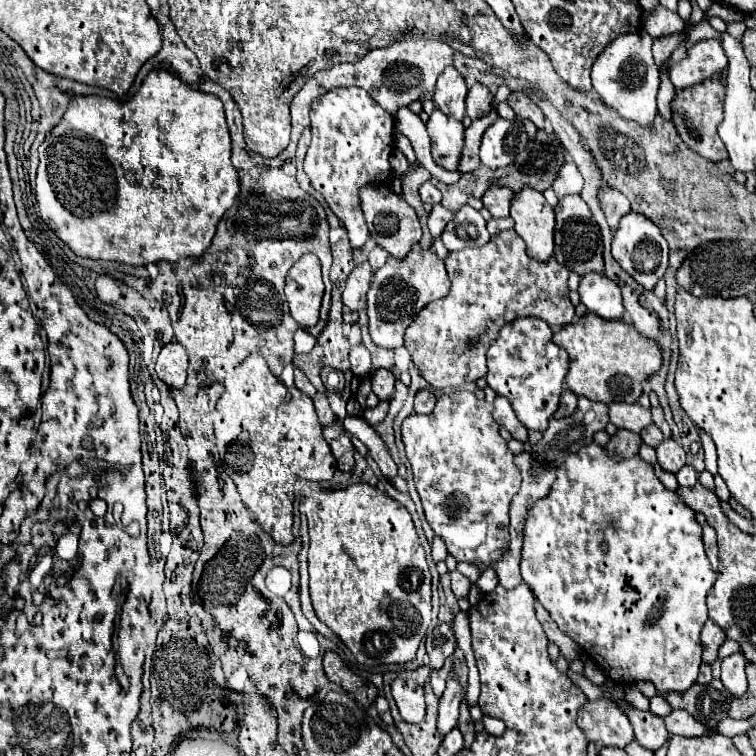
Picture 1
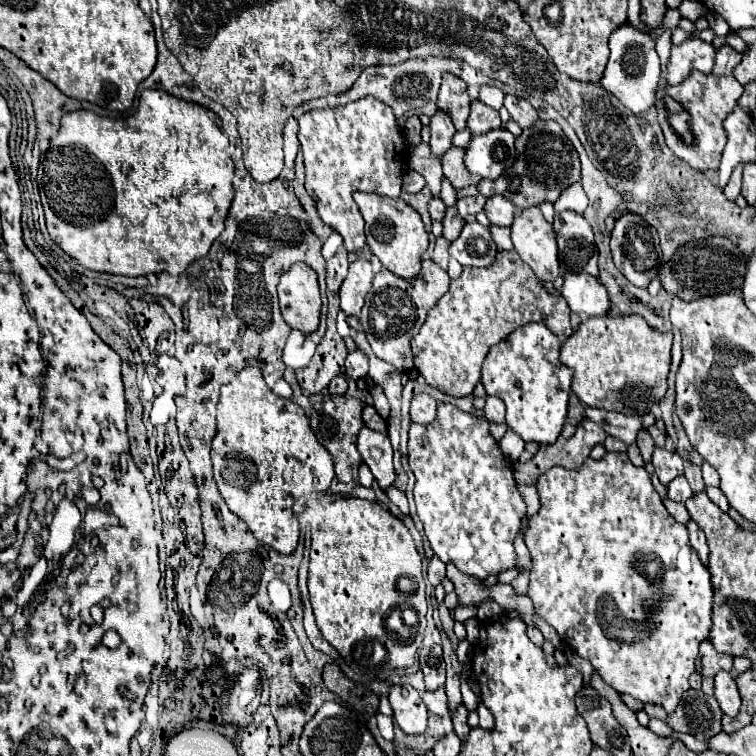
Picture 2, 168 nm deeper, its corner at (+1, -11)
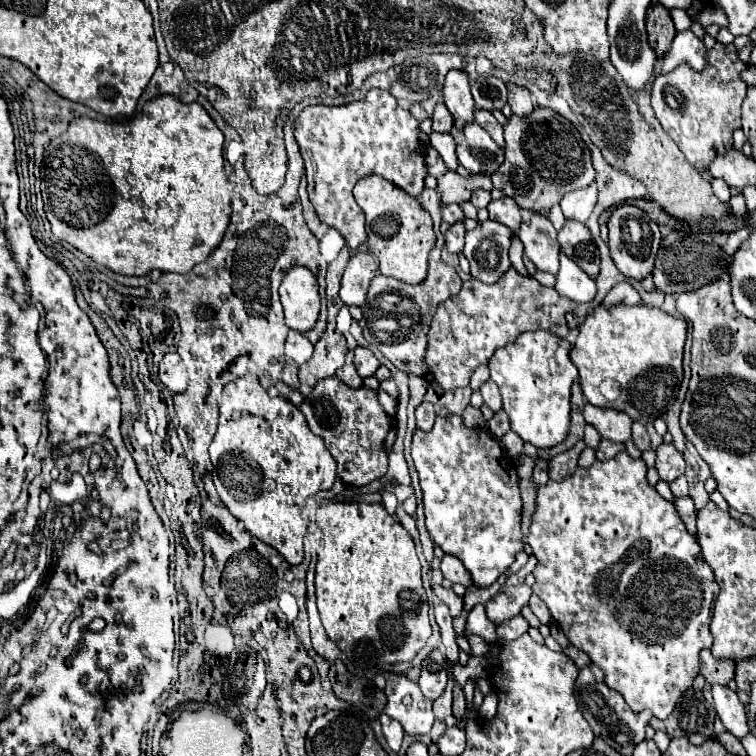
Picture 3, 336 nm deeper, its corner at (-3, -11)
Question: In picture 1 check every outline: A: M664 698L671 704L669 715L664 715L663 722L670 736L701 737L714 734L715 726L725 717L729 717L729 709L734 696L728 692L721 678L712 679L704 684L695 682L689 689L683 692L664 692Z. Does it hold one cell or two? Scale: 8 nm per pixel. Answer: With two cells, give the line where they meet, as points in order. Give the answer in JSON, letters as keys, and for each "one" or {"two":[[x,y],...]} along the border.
{"A":{"two":[[672,710],[686,710],[704,725],[714,729]]}}

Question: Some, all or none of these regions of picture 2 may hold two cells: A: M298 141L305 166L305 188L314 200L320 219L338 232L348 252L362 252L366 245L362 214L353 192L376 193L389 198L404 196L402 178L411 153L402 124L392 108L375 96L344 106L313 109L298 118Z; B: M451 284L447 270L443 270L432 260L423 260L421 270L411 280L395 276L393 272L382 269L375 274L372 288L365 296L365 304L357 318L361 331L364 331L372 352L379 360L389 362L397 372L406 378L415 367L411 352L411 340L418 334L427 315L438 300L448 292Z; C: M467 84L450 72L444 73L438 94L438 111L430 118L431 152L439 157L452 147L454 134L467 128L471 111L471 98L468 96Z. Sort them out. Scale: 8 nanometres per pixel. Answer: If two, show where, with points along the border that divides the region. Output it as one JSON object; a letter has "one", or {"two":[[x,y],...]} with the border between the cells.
{"A":"one","B":"one","C":{"two":[[439,110],[442,109],[450,117],[456,131]]}}

